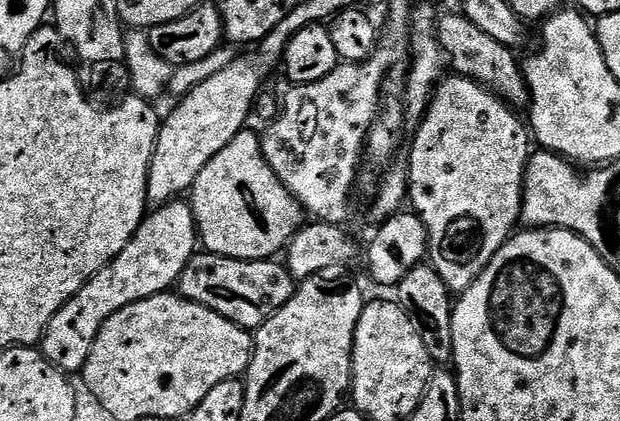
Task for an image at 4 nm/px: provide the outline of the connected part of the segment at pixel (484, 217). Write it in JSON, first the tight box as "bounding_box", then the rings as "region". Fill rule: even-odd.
{"bounding_box":[409,73,533,289],"region":[[[451,73],[440,82],[435,89],[435,94],[431,96],[431,102],[427,105],[427,113],[418,124],[419,132],[415,135],[415,140],[411,143],[411,167],[409,166],[409,203],[414,214],[423,220],[427,226],[427,238],[429,240],[429,263],[435,268],[436,273],[447,282],[447,286],[452,289],[466,289],[473,280],[483,274],[483,270],[493,261],[493,257],[502,247],[507,244],[513,232],[516,230],[515,222],[520,222],[523,213],[523,182],[527,176],[527,162],[533,154],[533,135],[528,124],[519,120],[520,112],[507,103],[504,98],[500,98],[474,77]]]}

